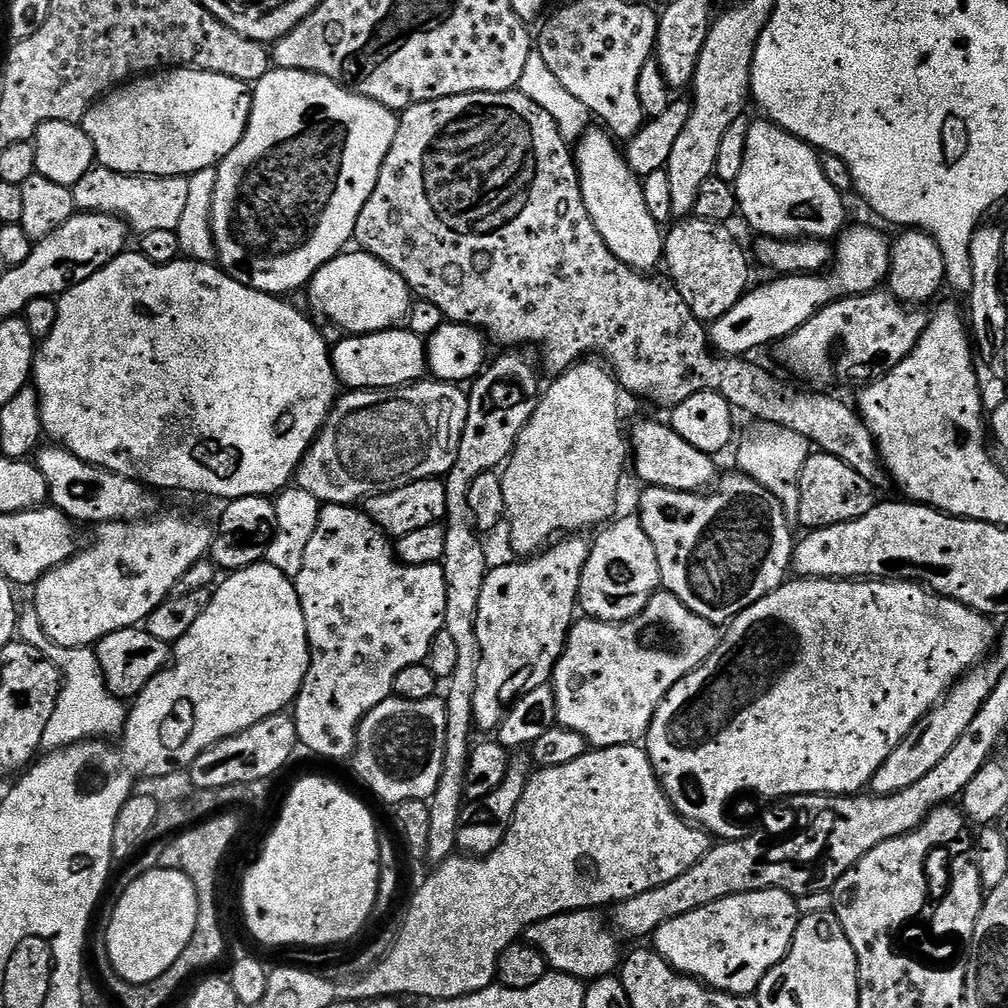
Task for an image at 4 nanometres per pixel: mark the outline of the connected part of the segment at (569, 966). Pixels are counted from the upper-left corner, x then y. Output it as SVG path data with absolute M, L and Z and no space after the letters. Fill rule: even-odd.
M596 910L563 912L542 922L534 922L526 933L527 943L533 944L546 958L549 969L585 982L613 975L622 963L621 941L617 933L600 917ZM617 940L617 941L616 941ZM620 943L620 944L619 944Z

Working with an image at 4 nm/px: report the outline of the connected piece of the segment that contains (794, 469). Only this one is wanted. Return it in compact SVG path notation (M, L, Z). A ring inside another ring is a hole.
M764 424L757 432L752 432L749 436L744 436L735 445L736 462L744 467L748 477L760 485L768 495L773 496L781 508L784 515L789 518L798 517L798 494L800 485L798 478L802 474L804 461L810 455L810 445L805 436L799 436L794 430L780 428L777 424Z

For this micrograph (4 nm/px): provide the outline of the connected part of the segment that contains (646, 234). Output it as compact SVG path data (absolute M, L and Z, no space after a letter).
M585 131L574 148L586 210L606 246L622 263L637 272L651 273L651 268L664 259L665 233L646 206L641 177L632 171L625 153L616 149L617 141L607 131L599 131Z

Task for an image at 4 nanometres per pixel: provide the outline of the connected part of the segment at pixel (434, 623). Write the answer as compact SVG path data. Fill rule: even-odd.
M326 504L320 509L318 526L314 526L314 535L302 558L302 570L294 577L294 583L306 618L308 647L312 650L312 661L294 705L298 738L316 756L325 756L328 760L344 760L347 756L349 759L358 747L364 717L393 695L394 678L406 666L427 661L434 638L444 631L444 570L440 564L403 564L388 533L369 518L367 511L350 504Z

